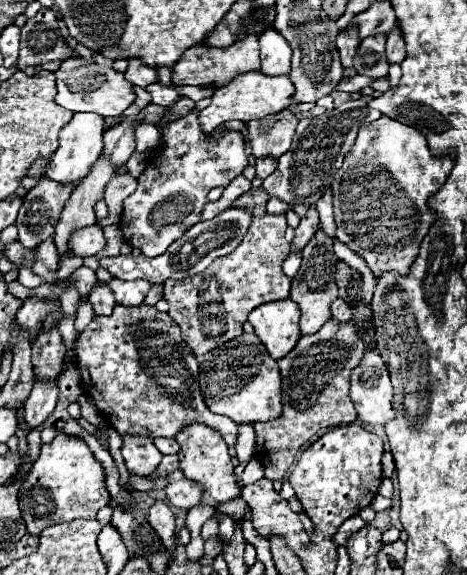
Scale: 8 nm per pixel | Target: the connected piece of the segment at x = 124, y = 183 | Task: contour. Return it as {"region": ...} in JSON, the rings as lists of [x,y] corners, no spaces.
{"region":[[[116,174],[108,182],[108,186],[104,190],[104,202],[108,204],[108,216],[102,220],[98,220],[97,224],[102,227],[118,224],[120,214],[122,214],[122,202],[134,190],[136,190],[136,178],[134,176],[130,176],[130,174]]]}

